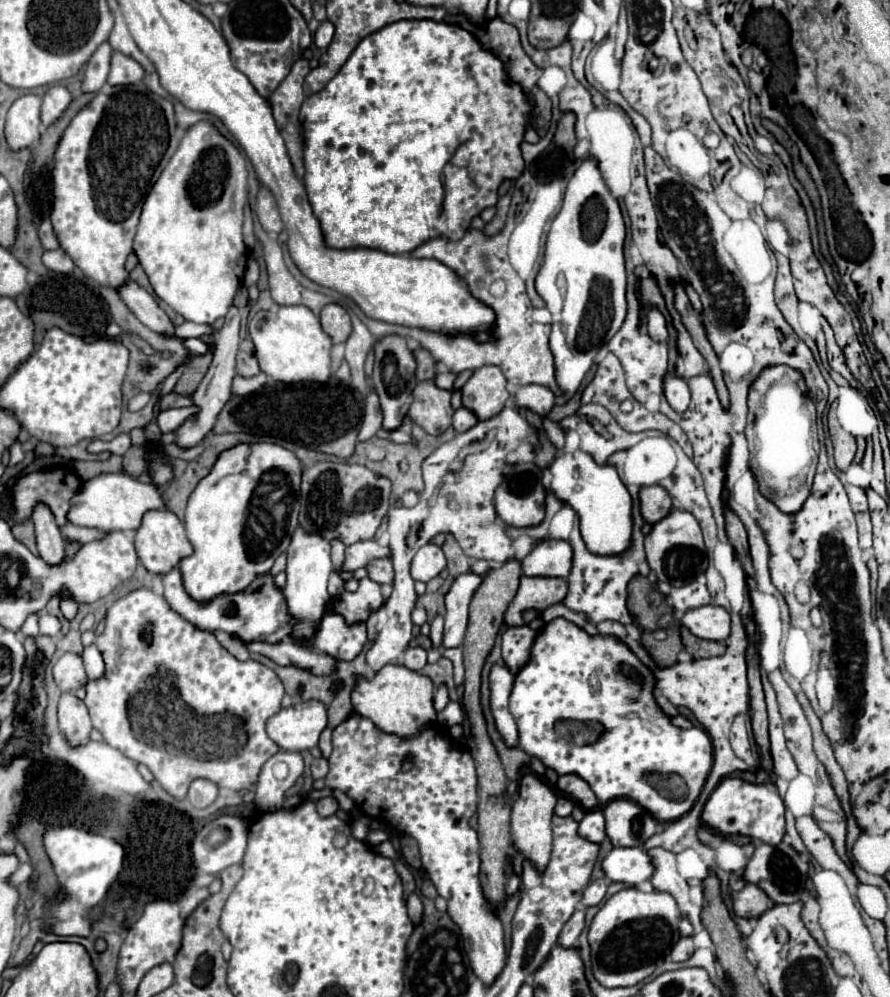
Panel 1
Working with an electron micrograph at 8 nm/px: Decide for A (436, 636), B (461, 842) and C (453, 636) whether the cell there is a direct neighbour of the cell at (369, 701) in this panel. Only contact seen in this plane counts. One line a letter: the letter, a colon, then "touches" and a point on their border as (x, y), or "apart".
A: apart
B: touches (388, 733)
C: apart

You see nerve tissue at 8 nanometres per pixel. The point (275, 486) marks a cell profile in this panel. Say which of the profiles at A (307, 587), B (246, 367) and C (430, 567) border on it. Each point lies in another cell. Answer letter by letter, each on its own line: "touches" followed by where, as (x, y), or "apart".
A: touches (291, 537)
B: apart
C: apart

